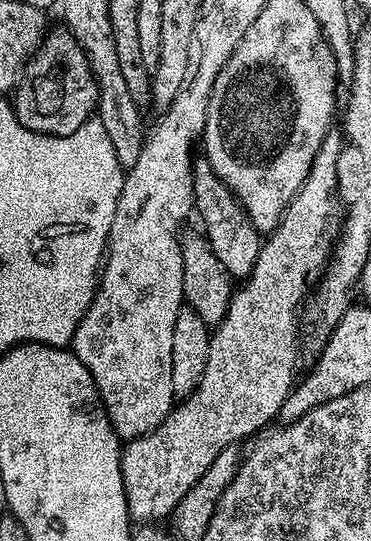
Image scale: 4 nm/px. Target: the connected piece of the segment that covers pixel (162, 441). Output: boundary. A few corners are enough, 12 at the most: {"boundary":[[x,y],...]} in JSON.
{"boundary":[[329,131],[211,332],[206,373],[123,444],[167,520],[297,386],[298,320],[342,226]]}

